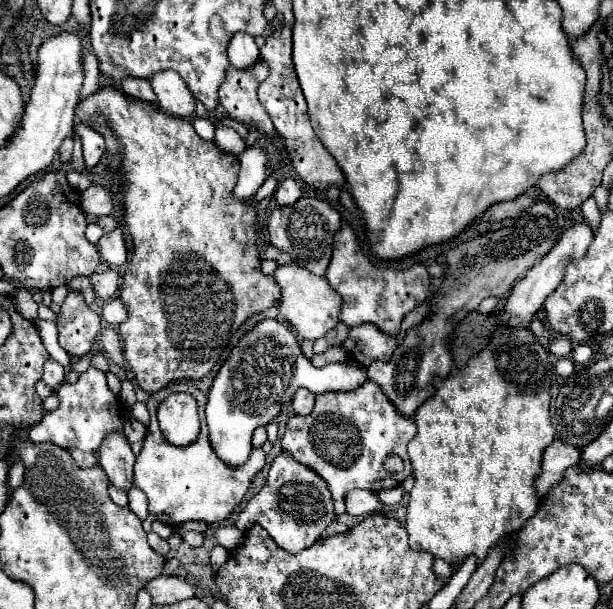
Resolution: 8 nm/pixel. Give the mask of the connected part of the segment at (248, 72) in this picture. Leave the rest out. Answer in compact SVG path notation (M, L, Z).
M262 59L244 71L228 67L226 79L220 85L220 105L234 121L254 127L270 137L274 133L272 121L256 97L256 89L266 77L268 63L264 63Z

